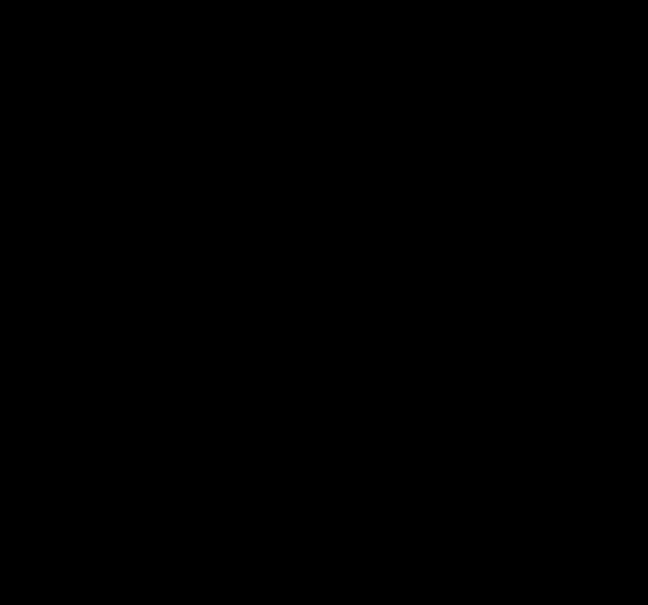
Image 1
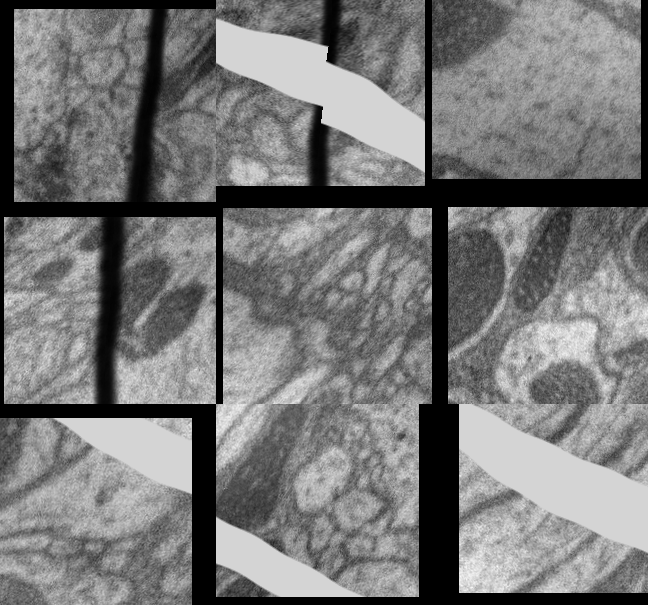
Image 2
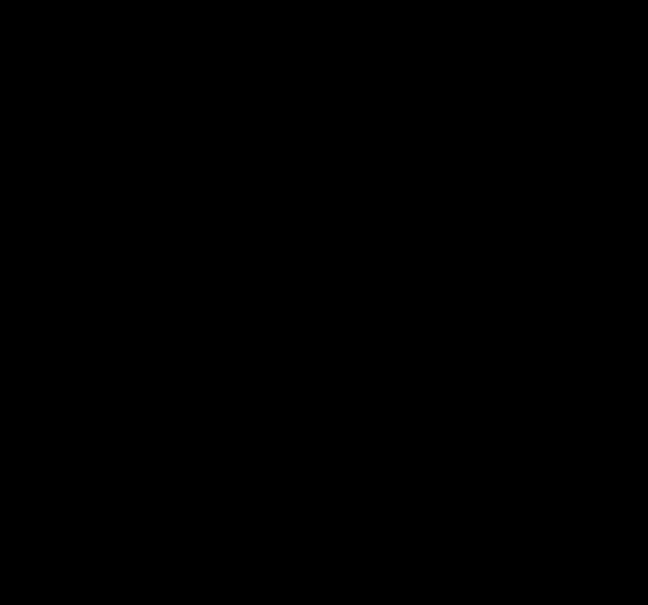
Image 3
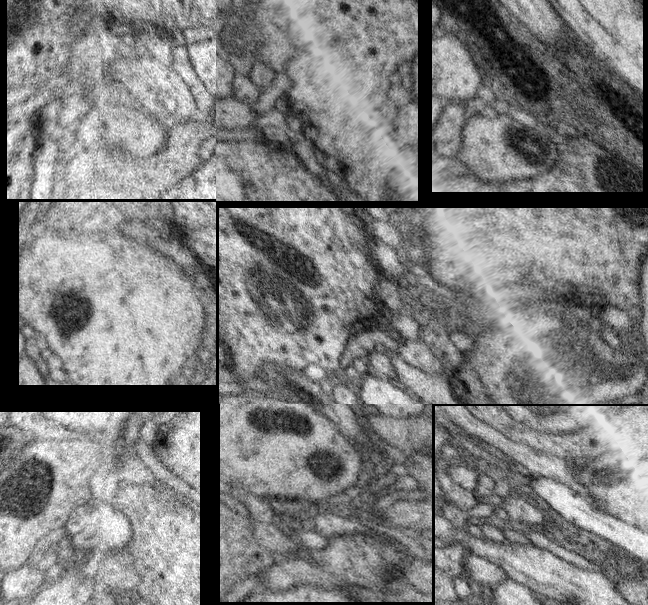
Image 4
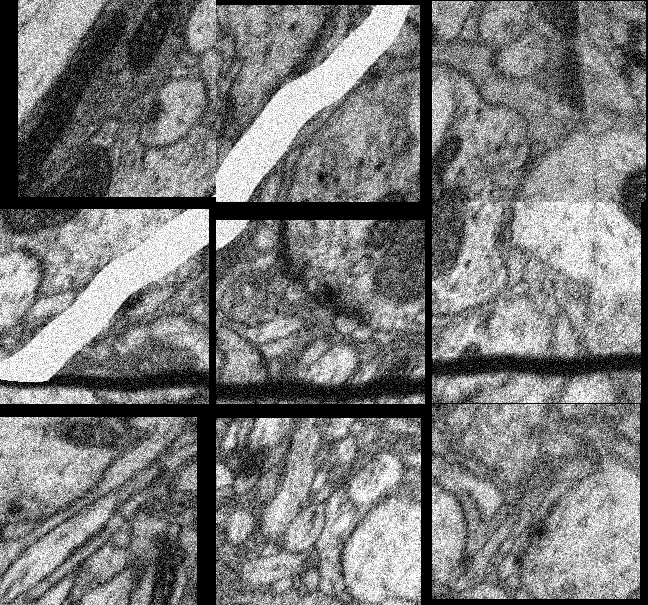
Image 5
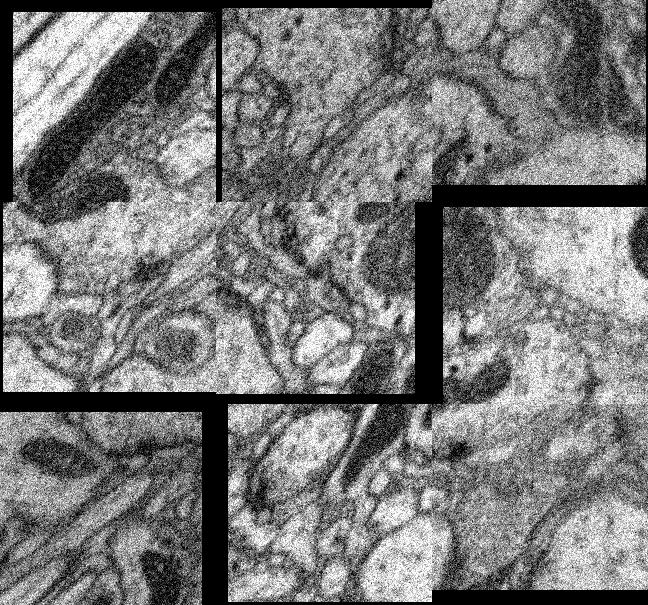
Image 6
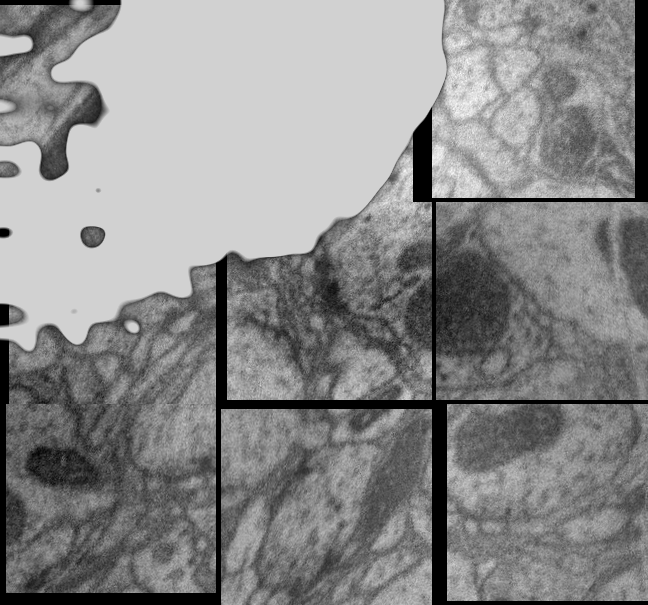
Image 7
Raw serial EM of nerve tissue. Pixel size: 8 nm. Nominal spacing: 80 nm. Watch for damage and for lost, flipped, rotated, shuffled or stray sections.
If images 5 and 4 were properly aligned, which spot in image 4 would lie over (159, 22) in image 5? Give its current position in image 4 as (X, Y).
(508, 48)

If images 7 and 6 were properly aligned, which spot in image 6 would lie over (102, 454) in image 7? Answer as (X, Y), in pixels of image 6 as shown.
(67, 433)

